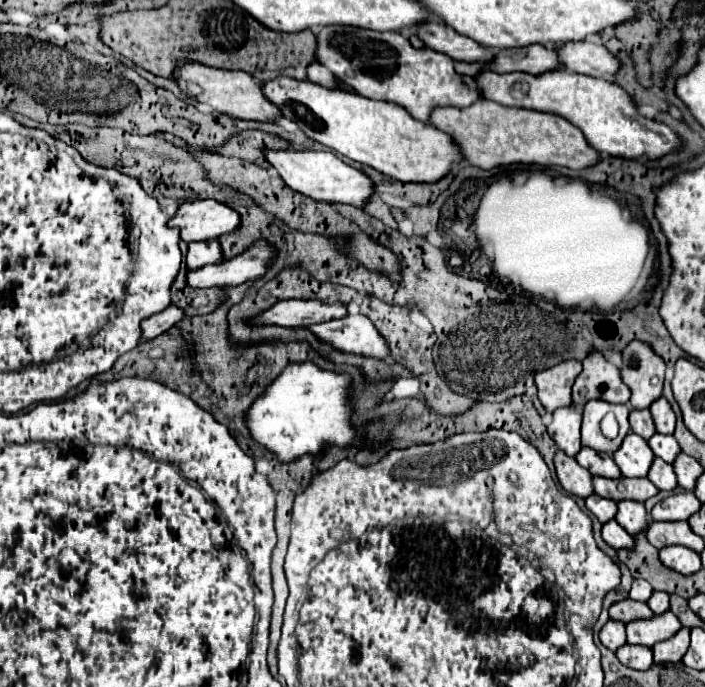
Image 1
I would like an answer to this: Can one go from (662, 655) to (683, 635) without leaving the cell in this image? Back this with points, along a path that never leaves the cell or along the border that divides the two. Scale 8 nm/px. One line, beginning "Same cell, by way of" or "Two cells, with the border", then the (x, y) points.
Same cell, by way of (675, 648)

